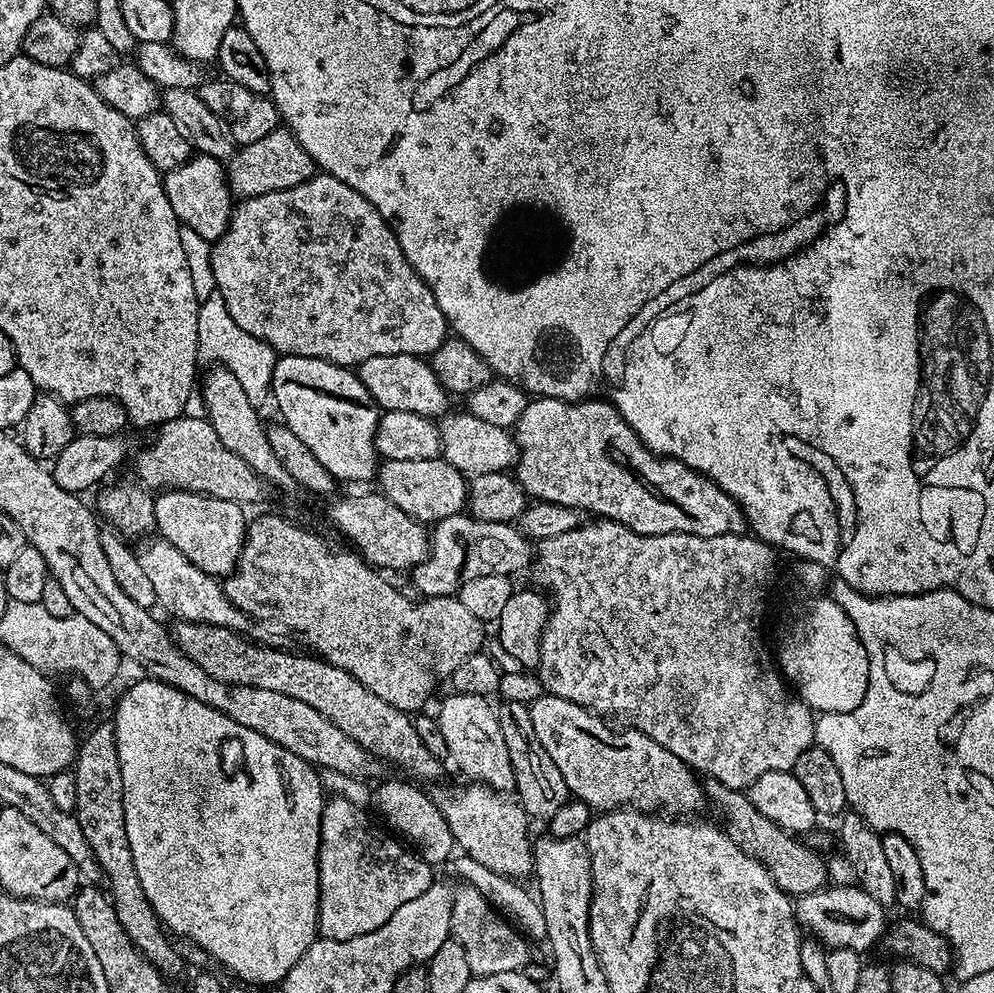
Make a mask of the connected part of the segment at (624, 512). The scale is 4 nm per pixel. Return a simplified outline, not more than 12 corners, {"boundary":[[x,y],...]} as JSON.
{"boundary":[[529,399],[533,501],[643,536],[745,531],[732,497],[649,451],[607,399]]}

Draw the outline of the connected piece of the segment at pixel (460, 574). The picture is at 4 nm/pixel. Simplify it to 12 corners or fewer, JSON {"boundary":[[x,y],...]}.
{"boundary":[[461,514],[434,525],[411,569],[421,597],[470,578],[512,578],[533,560],[515,523]]}

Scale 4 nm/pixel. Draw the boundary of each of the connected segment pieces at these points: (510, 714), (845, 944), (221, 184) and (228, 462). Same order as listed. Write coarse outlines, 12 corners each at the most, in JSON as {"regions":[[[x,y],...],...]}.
{"regions":[[[528,705],[496,708],[515,799],[547,821],[570,793],[534,734]],[[859,886],[795,897],[797,925],[829,950],[881,943],[886,909]],[[193,155],[163,173],[181,225],[215,242],[234,197],[226,168]],[[200,414],[136,456],[149,490],[256,500],[265,481]]]}

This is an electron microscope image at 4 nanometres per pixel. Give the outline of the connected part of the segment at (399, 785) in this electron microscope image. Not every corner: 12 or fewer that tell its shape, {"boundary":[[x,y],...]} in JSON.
{"boundary":[[382,783],[370,802],[417,855],[443,865],[455,840],[415,783]]}

